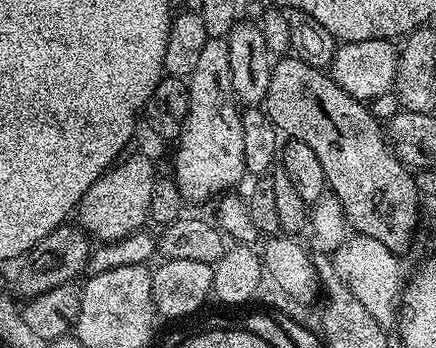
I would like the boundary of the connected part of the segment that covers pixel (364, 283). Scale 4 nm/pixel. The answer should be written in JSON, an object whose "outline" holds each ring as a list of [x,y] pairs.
{"outline":[[[354,233],[347,238],[340,256],[339,268],[342,273],[347,274],[350,292],[361,302],[361,306],[377,319],[379,325],[388,330],[392,329],[398,321],[398,309],[405,287],[404,265],[396,262],[392,252],[381,242],[359,233]]]}

